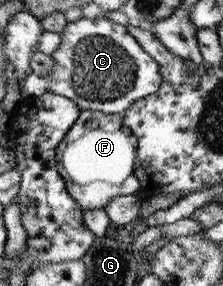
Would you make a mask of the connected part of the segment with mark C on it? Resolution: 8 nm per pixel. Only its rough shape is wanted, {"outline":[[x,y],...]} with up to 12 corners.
{"outline":[[103,16],[67,22],[45,78],[80,111],[121,115],[154,94],[158,63]]}

